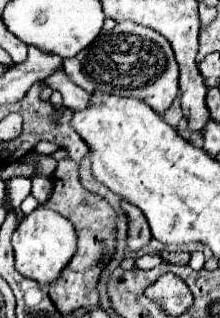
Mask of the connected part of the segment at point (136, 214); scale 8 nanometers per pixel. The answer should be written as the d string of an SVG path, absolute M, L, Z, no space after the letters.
M121 201L121 209L127 215L127 245L133 251L149 245L151 231L149 231L149 223L147 223L143 211L139 207L133 207L127 201Z

